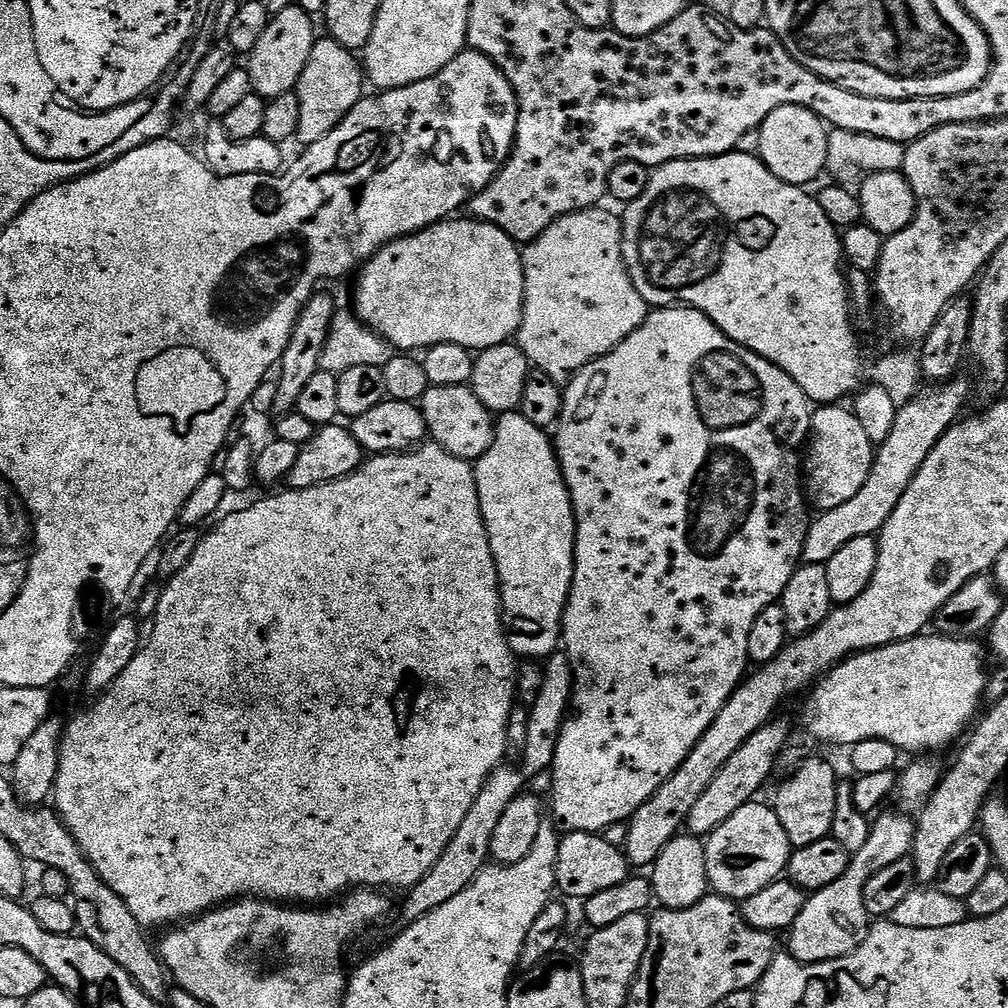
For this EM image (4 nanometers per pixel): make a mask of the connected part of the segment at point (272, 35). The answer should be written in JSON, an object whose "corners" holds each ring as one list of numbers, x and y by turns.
{"corners":[[299,6,277,12,269,19,266,34,262,34,258,46,254,46,246,61,255,95,271,98,295,89,302,78,302,70,306,70,306,62,310,62,310,50,318,39,312,20,310,13]]}

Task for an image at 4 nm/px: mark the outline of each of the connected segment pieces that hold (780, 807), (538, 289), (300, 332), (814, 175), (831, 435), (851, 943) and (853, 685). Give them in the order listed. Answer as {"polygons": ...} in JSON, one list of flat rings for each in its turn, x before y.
{"polygons":[[[812,756,802,761,800,769,777,790,774,807,778,822,782,822,782,830,786,830,786,838,793,849,811,846,814,842,831,837,839,785,835,766,820,756]],[[604,206,587,208,566,214,554,221,522,252,524,258,524,317,520,323,518,343,529,365,545,372,557,382,567,382,577,376,590,362,610,354,638,326,644,324,650,306,638,294,630,274,624,267,622,254,622,220,607,212]],[[324,290,317,291,306,302,278,365,281,376,276,380,277,394,272,408,272,412,277,417,287,416,288,413,296,411,298,397,302,395,303,388,310,383,310,378,314,378,316,372,321,371,320,359,323,347,326,346,326,340,330,337,331,323,334,322,337,311,338,305,335,298,327,296]],[[778,106,760,123,758,129,758,155,764,165,783,184,812,186,816,179,825,175,828,166,828,133,823,120,802,106]],[[844,406,817,407,812,413,812,431,802,460,802,480,811,507,829,512,834,506,842,506,842,502,850,502,866,486,873,459,874,445,866,438,866,430,862,430,855,411,847,412]],[[883,811,875,817,875,820,871,823,870,837,867,838,865,845,860,850,854,852,849,857,846,871,842,874,842,877,838,878,837,882,832,882,830,886,826,886,822,890,813,893,805,901,802,913,795,919,788,934,790,935,790,948,788,948,788,952,796,961,800,961,803,964,813,964,814,962,836,960,848,953,852,953,867,938,872,920,865,906,866,882,874,874,878,874,878,871,882,870,883,867,893,862,907,859,911,855,913,846,913,835,910,835,910,829,915,827,915,819,902,812,888,811]],[[921,634,911,640,899,640,896,644,871,648,869,652,855,653,825,672,807,693,808,701,804,704,804,724,809,734,845,746,878,738,890,742,897,750,904,751,905,748,908,752,916,752,912,754,928,754,931,748,944,748,956,739,959,741,982,708,985,653,982,648,980,653,977,641,972,638,928,635]]]}

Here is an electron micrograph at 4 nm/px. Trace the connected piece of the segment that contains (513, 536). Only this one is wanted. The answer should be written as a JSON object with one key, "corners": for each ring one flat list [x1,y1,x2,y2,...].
{"corners":[[519,410,505,412,496,420,496,433,490,450,475,461,474,467,478,502,500,579,504,635,517,657,529,656,537,662,543,661,561,647,564,611,576,565,576,511,560,469,553,437,545,429,534,426,534,422]]}

